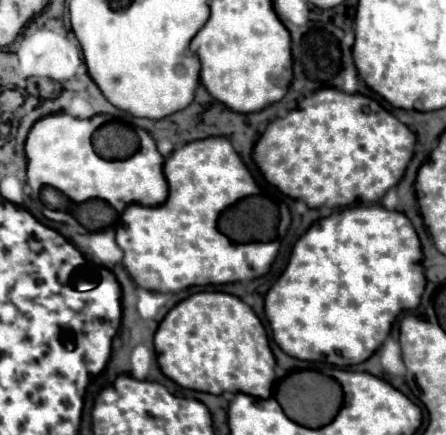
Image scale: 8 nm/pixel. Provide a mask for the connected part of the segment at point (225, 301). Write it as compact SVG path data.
M204 291L190 295L164 317L154 337L154 343L162 373L186 389L204 391L212 395L222 395L222 391L246 393L258 399L268 399L272 395L272 385L276 381L276 357L270 349L268 333L260 317L252 311L252 307L236 295L220 291Z

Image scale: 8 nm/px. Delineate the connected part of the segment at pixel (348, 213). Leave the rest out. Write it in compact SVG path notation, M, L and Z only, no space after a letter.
M366 205L366 207L350 207L350 209L338 211L338 213L330 215L330 217L324 217L324 219L316 221L296 241L284 273L272 285L272 289L266 293L264 309L266 309L266 315L268 315L270 327L272 327L274 341L280 345L280 349L284 353L288 353L288 355L292 355L296 359L304 359L304 361L328 361L332 365L336 363L338 367L348 367L348 365L356 365L356 363L366 361L384 343L384 339L388 337L388 333L392 329L394 319L398 317L398 313L408 311L408 309L416 309L420 305L420 299L422 299L422 293L424 293L424 287L426 287L426 275L424 275L422 261L424 261L424 253L422 253L418 233L414 231L410 219L400 211L390 211L390 209L386 209L382 205Z

